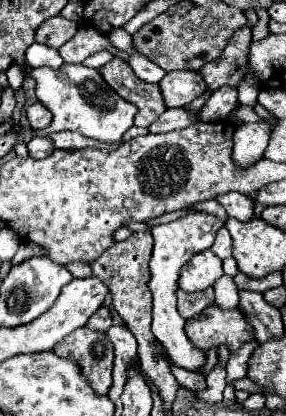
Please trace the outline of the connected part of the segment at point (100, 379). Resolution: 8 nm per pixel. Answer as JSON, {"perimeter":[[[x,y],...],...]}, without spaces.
{"perimeter":[[[81,327],[67,335],[53,349],[59,357],[67,357],[79,363],[85,379],[97,391],[97,395],[107,395],[111,387],[113,369],[113,345],[105,333]]]}

